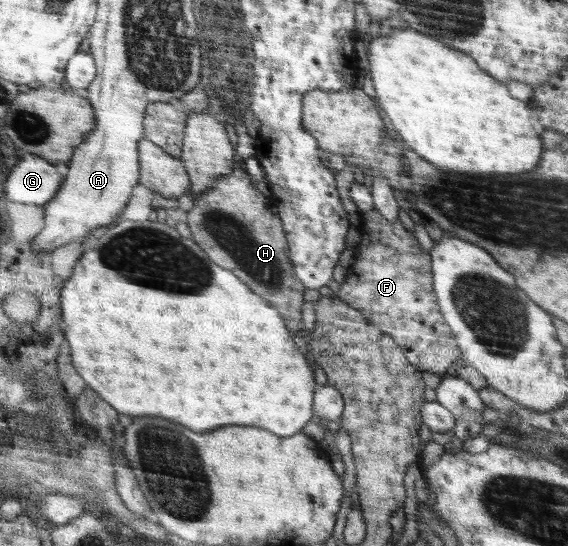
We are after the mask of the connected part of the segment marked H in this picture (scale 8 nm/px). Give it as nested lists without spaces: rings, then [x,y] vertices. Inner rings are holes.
[[[240,161],[233,173],[218,176],[214,187],[198,194],[193,208],[187,212],[187,225],[192,233],[193,241],[201,249],[217,261],[217,265],[225,265],[225,269],[237,273],[249,289],[261,293],[265,301],[277,305],[289,321],[289,329],[293,335],[303,329],[301,325],[301,305],[305,287],[295,274],[295,266],[291,262],[285,239],[284,229],[277,215],[273,215],[267,205],[263,205],[263,195],[259,189],[247,181],[247,171],[241,169]]]

